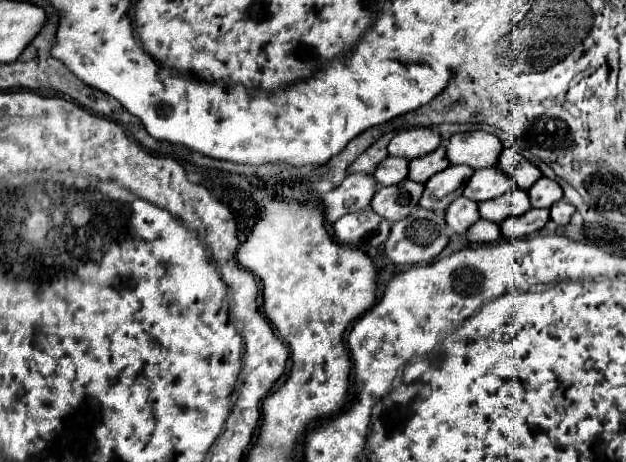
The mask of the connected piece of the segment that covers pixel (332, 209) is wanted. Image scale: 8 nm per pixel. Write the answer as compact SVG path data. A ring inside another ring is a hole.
M351 173L345 181L333 191L321 197L325 207L325 217L329 223L335 223L339 217L347 213L357 213L369 207L371 197L375 195L377 183L373 175L367 173Z

